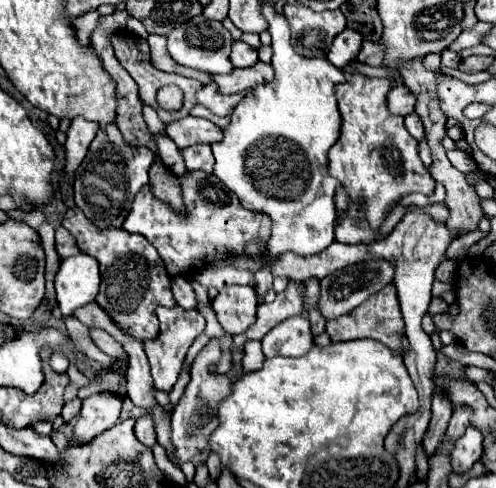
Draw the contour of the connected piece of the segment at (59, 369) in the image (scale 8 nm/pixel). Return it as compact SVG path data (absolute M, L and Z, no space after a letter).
M54 352L50 357L50 366L57 373L65 373L69 365L68 358L62 352Z

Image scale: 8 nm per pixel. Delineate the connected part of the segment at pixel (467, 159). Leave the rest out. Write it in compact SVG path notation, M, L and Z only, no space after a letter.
M450 150L448 152L448 160L460 170L460 172L464 172L464 174L472 174L474 170L476 170L476 162L472 160L472 156L470 154L466 154L464 150Z

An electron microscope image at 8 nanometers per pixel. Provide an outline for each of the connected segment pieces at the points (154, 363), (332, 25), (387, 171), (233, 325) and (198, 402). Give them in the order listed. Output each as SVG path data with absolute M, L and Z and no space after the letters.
M178 304L174 308L162 308L160 306L156 310L156 314L158 314L158 320L160 320L160 334L158 334L155 340L144 340L144 352L146 352L148 362L150 362L150 368L152 368L154 386L158 390L170 392L172 386L178 380L178 374L182 370L182 362L186 358L186 352L192 346L194 338L204 332L206 320L204 320L204 316L196 308L186 310L186 308L178 306Z
M284 4L284 16L290 22L292 46L308 58L326 56L336 34L346 28L346 18L340 10L314 12L304 4Z
M348 64L346 82L336 86L338 110L342 114L342 134L336 148L330 150L330 174L340 180L350 196L350 208L366 222L336 222L334 234L340 244L372 244L380 240L380 228L390 216L390 208L404 196L422 192L434 194L434 178L422 166L418 142L404 128L402 116L392 116L386 108L390 84L384 78L366 78Z
M226 286L212 300L212 308L216 310L222 328L234 336L246 332L248 326L256 320L258 296L252 286Z
M212 338L204 350L196 356L194 364L192 364L192 380L190 384L186 386L186 392L184 396L180 398L178 406L174 408L172 412L172 444L174 444L174 458L176 462L182 466L184 462L188 460L202 460L202 464L206 462L208 454L210 454L210 448L208 448L208 436L212 434L212 430L218 426L218 420L216 420L216 408L218 408L218 402L226 396L226 392L230 390L230 378L226 376L210 376L208 368L212 364L216 364L222 356L222 348L220 348L220 342L216 338Z

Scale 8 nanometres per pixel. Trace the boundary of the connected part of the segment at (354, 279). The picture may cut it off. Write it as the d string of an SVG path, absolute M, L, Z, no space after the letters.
M382 258L368 260L368 262L362 262L362 264L344 266L338 272L332 272L330 276L320 280L320 288L322 288L320 310L322 310L324 318L348 314L352 308L362 304L366 300L366 296L378 292L380 288L384 288L384 284L392 282L392 278L394 278L394 264L390 264L388 260L382 260Z

